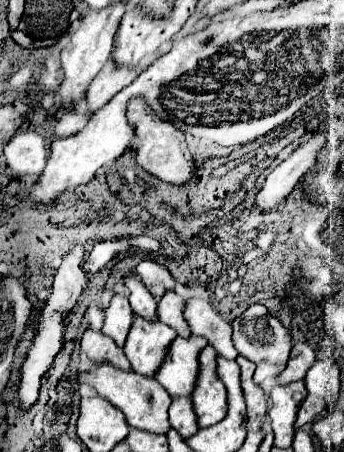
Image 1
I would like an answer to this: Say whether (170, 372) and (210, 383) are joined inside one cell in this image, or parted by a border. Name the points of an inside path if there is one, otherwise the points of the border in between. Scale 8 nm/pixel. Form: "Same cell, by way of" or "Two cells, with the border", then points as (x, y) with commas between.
Two cells, with the border (191, 396), (193, 394), (193, 391), (196, 389), (198, 376), (200, 376), (200, 356), (201, 353), (204, 352), (204, 350), (207, 348), (208, 344)

